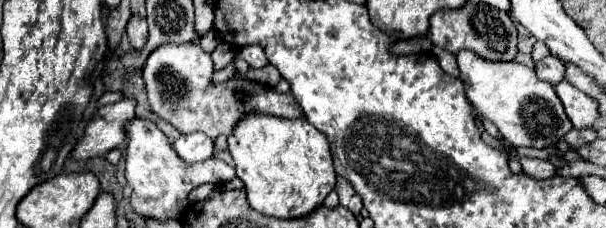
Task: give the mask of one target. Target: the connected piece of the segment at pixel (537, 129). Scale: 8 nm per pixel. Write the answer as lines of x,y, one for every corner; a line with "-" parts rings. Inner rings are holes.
459,50
455,58
457,58
459,78
463,80
467,100
475,106
475,110
483,118
491,120
499,128
501,136
513,146
549,148
549,146
555,146
573,128
553,86
547,82
541,82
535,76
533,68
519,64
515,60
487,62
479,58
479,54
475,54
473,50
-
527,98
533,98
533,100
527,100
-
525,108
529,110
533,108
527,118
525,118
-
543,118
549,118
549,124
545,124

